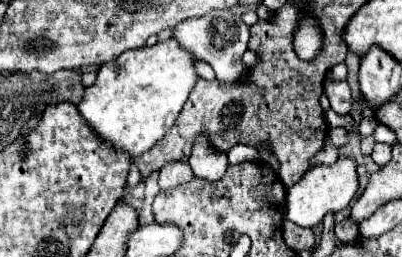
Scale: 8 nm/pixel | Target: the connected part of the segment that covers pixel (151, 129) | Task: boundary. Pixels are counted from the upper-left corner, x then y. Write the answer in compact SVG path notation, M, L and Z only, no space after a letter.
M175 38L157 42L151 48L143 46L127 50L117 60L99 68L95 84L85 90L85 98L77 108L105 142L125 150L129 156L139 156L151 150L175 124L183 104L199 80L195 62L197 58L181 48Z

